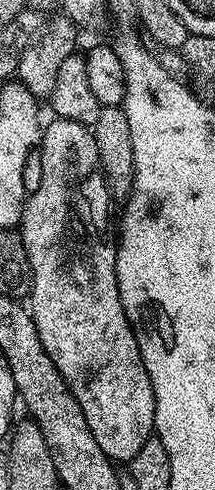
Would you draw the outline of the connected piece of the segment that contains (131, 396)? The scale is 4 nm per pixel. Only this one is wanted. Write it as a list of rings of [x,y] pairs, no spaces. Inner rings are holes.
[[[51,119],[51,122],[46,122],[41,138],[41,144],[37,149],[37,161],[39,157],[39,190],[32,192],[28,196],[27,204],[23,207],[23,219],[21,222],[21,236],[25,243],[25,251],[29,255],[29,263],[31,264],[31,291],[29,294],[29,312],[33,323],[37,327],[37,335],[41,335],[41,343],[45,343],[45,351],[49,351],[49,359],[53,359],[53,367],[57,367],[57,371],[61,371],[61,375],[65,379],[65,383],[69,387],[69,391],[73,391],[73,399],[77,399],[77,403],[81,403],[81,411],[85,411],[85,423],[89,423],[89,431],[93,431],[93,439],[97,439],[98,445],[101,447],[101,451],[105,451],[105,455],[111,458],[112,462],[129,463],[133,459],[133,455],[137,455],[137,451],[141,451],[141,447],[145,447],[145,443],[155,431],[155,396],[153,395],[153,383],[149,383],[149,371],[145,371],[145,363],[141,359],[141,351],[139,350],[139,344],[135,338],[135,332],[133,327],[129,323],[129,319],[125,315],[125,311],[121,307],[121,295],[117,291],[117,267],[115,266],[115,247],[116,242],[113,240],[113,229],[110,229],[111,225],[111,205],[113,206],[112,198],[109,196],[107,191],[107,184],[103,178],[103,171],[99,168],[99,156],[97,155],[97,143],[95,142],[95,134],[88,126],[82,125],[81,123],[73,123],[72,121],[65,121],[62,119]]]

